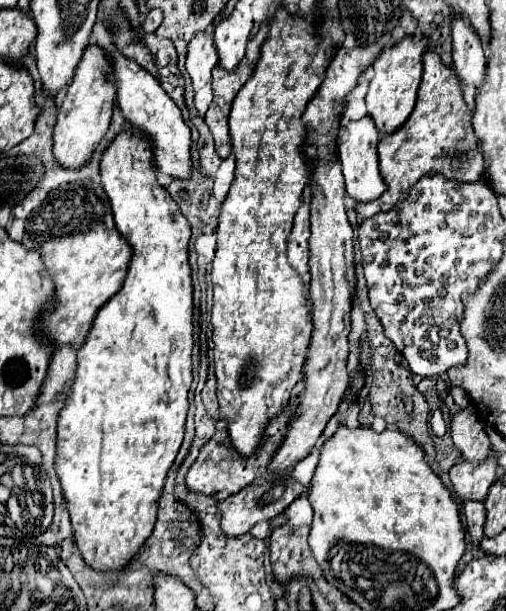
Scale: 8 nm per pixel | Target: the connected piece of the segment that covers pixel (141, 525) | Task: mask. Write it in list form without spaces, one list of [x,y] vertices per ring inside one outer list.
[[[130,131],[120,133],[102,155],[102,163],[100,163],[102,185],[104,185],[104,191],[106,191],[106,195],[110,199],[110,205],[112,205],[116,229],[120,231],[120,235],[132,247],[132,257],[130,257],[130,265],[128,265],[128,273],[126,273],[122,289],[110,301],[106,301],[106,307],[98,309],[98,313],[92,321],[92,329],[90,329],[84,345],[78,349],[76,379],[70,387],[66,405],[64,405],[64,409],[60,413],[60,419],[58,419],[56,469],[58,469],[60,483],[62,483],[62,493],[66,497],[66,505],[68,505],[68,511],[70,511],[70,521],[72,521],[78,551],[86,559],[86,563],[92,565],[94,569],[122,569],[128,563],[128,559],[138,551],[138,547],[142,547],[142,543],[150,537],[150,533],[154,529],[154,521],[156,521],[158,497],[160,497],[160,491],[164,487],[166,473],[172,467],[172,463],[176,459],[176,453],[182,445],[184,419],[186,419],[186,413],[188,413],[188,389],[190,389],[190,383],[192,383],[192,357],[190,357],[190,353],[192,353],[192,343],[194,343],[194,339],[192,339],[192,307],[194,305],[192,305],[192,279],[190,279],[190,265],[188,265],[190,225],[188,225],[186,217],[180,213],[178,205],[168,195],[168,191],[158,185],[156,175],[152,173],[150,161],[152,161],[150,143],[146,141],[146,137],[134,135]]]

